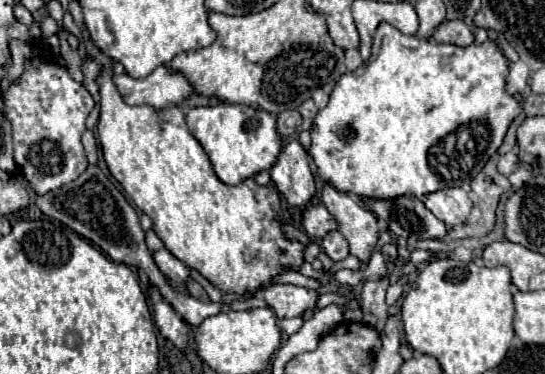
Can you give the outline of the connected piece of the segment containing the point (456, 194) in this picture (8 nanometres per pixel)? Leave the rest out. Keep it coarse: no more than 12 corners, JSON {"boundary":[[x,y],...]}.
{"boundary":[[461,187],[425,197],[447,227],[467,221],[473,203]]}

